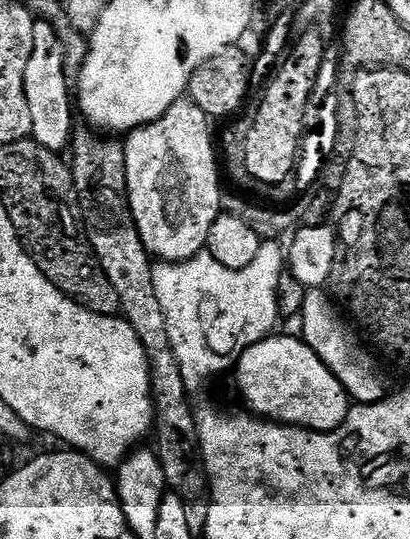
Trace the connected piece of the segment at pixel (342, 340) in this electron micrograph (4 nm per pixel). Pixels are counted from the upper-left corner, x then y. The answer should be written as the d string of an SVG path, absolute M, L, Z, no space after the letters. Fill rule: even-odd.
M307 288L304 307L300 314L301 340L305 341L308 347L312 347L316 355L320 355L320 359L330 368L332 375L340 379L340 383L346 388L346 394L351 399L360 405L374 405L388 396L386 377L382 374L381 367L378 366L379 358L369 348L366 350L358 342L359 334L351 328L348 321L348 326L346 326L345 320L347 321L347 318L340 312L339 306L335 304L331 294L325 288Z

